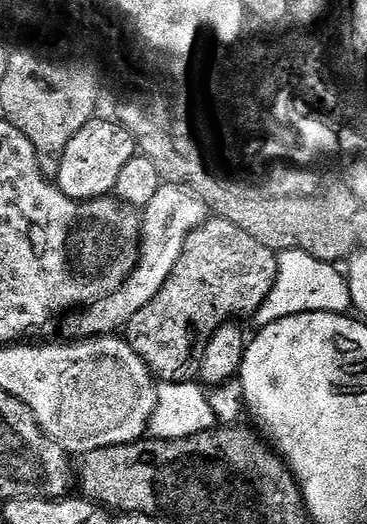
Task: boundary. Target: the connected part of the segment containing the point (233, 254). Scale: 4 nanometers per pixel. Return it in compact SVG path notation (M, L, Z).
M222 218L212 219L203 225L198 232L192 232L187 238L177 266L173 266L173 274L161 286L157 298L142 308L126 326L125 339L127 345L137 353L150 370L156 381L164 384L186 384L196 379L199 360L203 357L209 338L221 325L234 321L235 316L250 317L269 298L269 290L277 282L279 258L269 246L261 246L257 238L245 234L237 226Z

